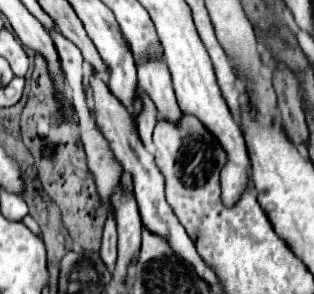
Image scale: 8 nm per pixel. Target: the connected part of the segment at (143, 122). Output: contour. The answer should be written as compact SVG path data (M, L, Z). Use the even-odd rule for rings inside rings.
M144 90L138 92L140 100L142 100L142 110L138 116L138 132L140 132L140 140L144 142L144 146L152 146L152 130L158 118L158 110L156 104L152 102L152 98L148 98L148 94Z

